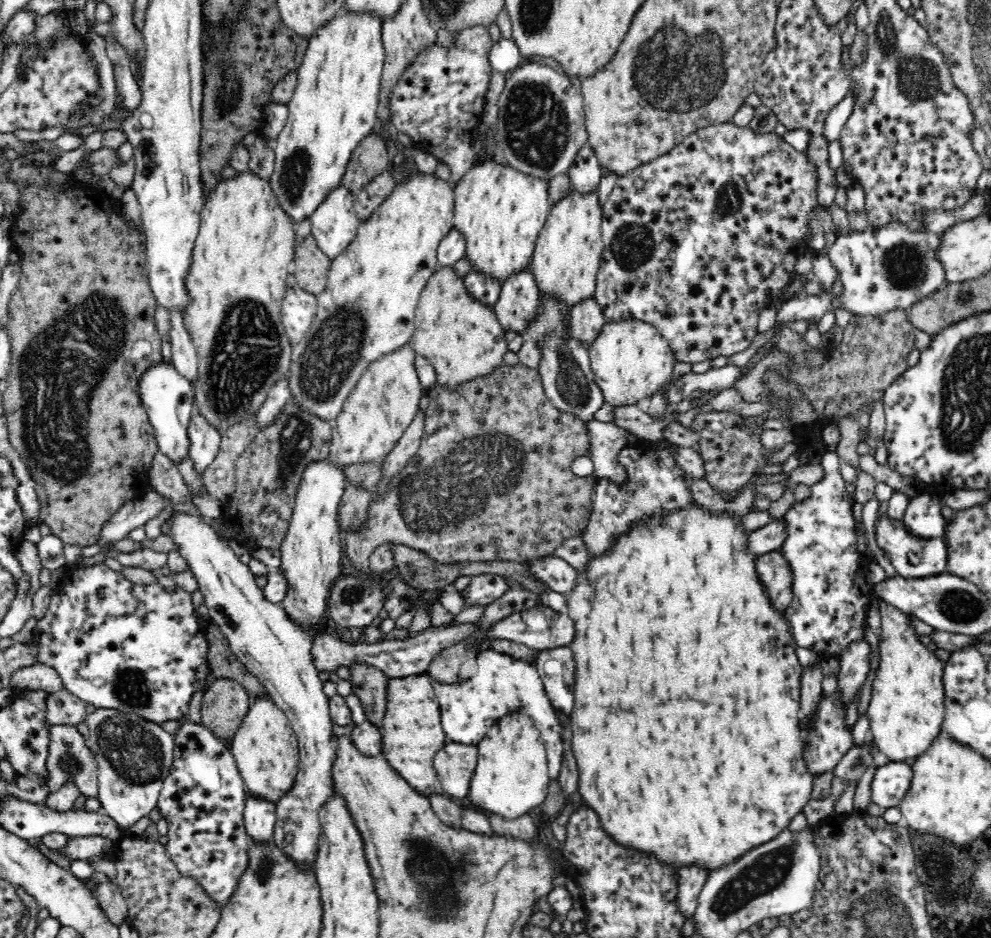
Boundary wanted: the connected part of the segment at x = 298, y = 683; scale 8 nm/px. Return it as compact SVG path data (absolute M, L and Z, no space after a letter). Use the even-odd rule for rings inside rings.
M173 512L172 531L167 535L173 538L178 546L174 550L178 550L178 553L190 565L205 598L206 611L209 613L210 620L216 623L227 636L232 652L246 667L246 670L260 679L268 698L286 713L291 727L296 733L299 742L299 769L292 788L275 803L276 822L272 840L292 860L297 860L303 866L313 869L316 848L318 848L318 832L322 828L318 810L330 796L333 782L330 768L336 758L336 747L334 747L334 739L332 739L334 738L333 720L329 713L329 697L322 690L323 681L318 677L319 670L313 663L313 641L308 633L290 618L281 604L270 602L264 596L263 591L256 585L255 574L249 569L249 566L244 566L234 556L234 552L228 547L228 542L216 537L212 527L206 521L186 513Z

